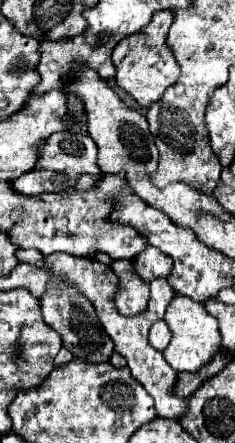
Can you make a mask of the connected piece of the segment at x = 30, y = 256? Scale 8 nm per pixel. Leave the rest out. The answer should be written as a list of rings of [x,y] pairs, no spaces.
[[[21,249],[19,251],[19,259],[21,261],[27,261],[27,263],[33,263],[35,261],[35,267],[41,267],[41,269],[47,269],[47,265],[45,265],[45,257],[43,257],[43,253],[41,251],[37,251],[37,249]]]

